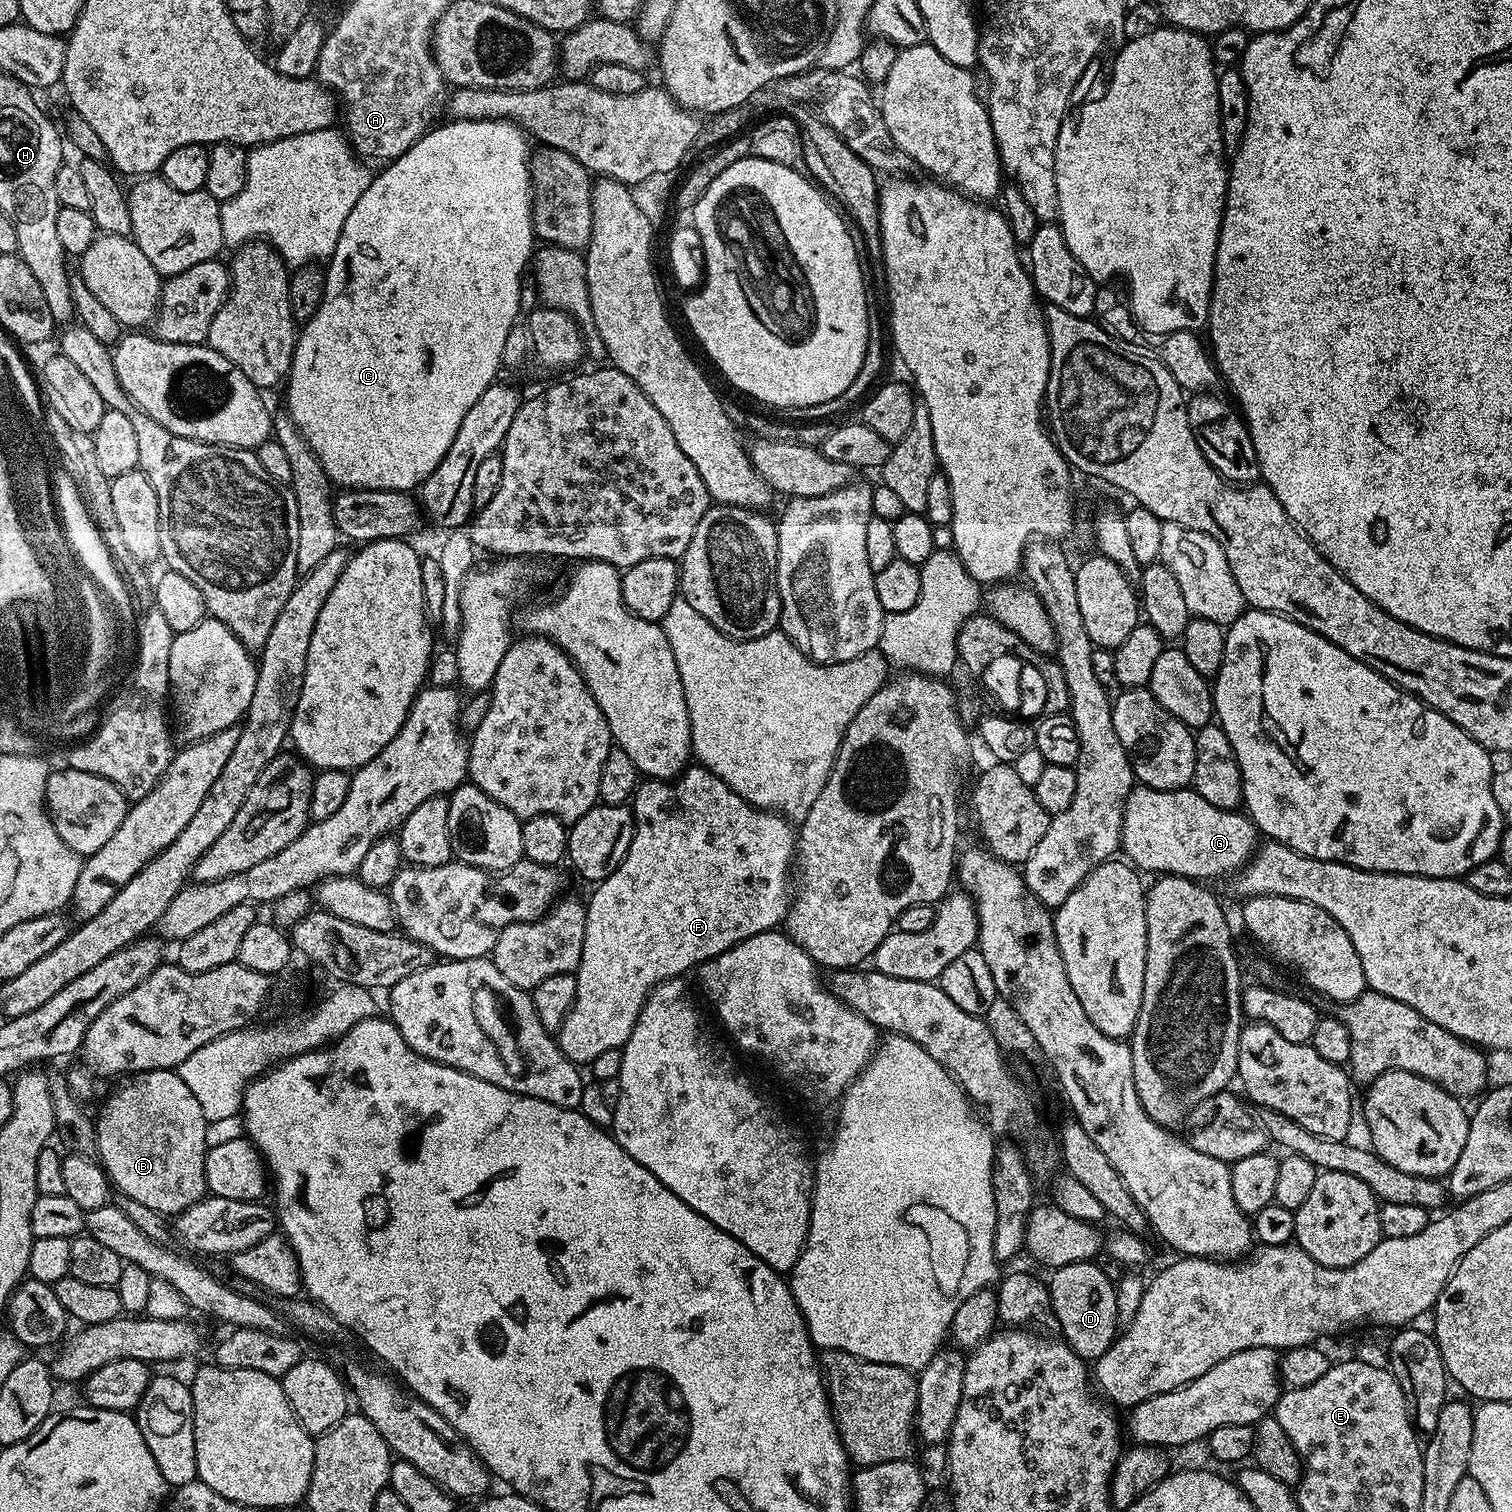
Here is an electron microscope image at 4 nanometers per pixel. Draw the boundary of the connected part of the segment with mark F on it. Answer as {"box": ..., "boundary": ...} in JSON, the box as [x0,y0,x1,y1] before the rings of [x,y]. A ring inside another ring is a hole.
{"box":[558,766,797,1066],"boundary":[[[689,766],[676,777],[675,780],[645,779],[636,789],[636,795],[630,801],[632,816],[636,820],[636,829],[630,842],[630,850],[626,850],[626,858],[605,880],[599,881],[592,892],[592,897],[586,900],[586,938],[582,942],[582,958],[574,973],[576,978],[576,1001],[566,1014],[558,1033],[560,1048],[577,1066],[588,1066],[602,1050],[623,1049],[624,1043],[630,1038],[634,1030],[634,1022],[638,1022],[638,1014],[651,994],[653,988],[664,980],[674,980],[683,977],[683,972],[695,969],[707,960],[715,960],[726,950],[733,948],[738,942],[750,938],[754,934],[771,932],[779,929],[787,919],[790,907],[790,884],[788,888],[788,873],[794,870],[796,858],[797,833],[793,825],[779,812],[770,812],[762,808],[755,808],[746,802],[718,774],[708,768]]]}

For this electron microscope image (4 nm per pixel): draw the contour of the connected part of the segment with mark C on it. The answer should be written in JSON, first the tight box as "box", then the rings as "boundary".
{"box":[286,119,534,493],"boundary":[[[449,119],[448,124],[433,127],[425,132],[424,137],[414,142],[410,150],[406,150],[397,160],[385,163],[381,172],[377,171],[372,177],[370,186],[366,186],[366,194],[358,198],[354,210],[350,210],[350,215],[346,218],[346,226],[342,226],[342,234],[338,238],[338,246],[334,254],[327,261],[326,275],[324,277],[324,297],[314,314],[314,318],[303,321],[296,338],[296,349],[292,352],[292,365],[286,377],[288,384],[288,405],[286,411],[288,417],[298,426],[302,438],[314,450],[322,470],[328,475],[329,481],[341,489],[365,488],[366,490],[394,490],[395,492],[411,493],[419,489],[421,482],[430,476],[442,462],[446,450],[450,450],[450,442],[454,442],[454,434],[458,434],[458,426],[462,426],[462,418],[482,398],[482,394],[497,379],[496,371],[501,371],[501,360],[503,358],[503,346],[506,343],[506,336],[510,334],[513,327],[518,324],[516,315],[520,312],[520,275],[525,275],[530,261],[534,255],[534,233],[532,231],[532,170],[530,167],[530,145],[529,137],[523,128],[510,120],[453,120]]]}

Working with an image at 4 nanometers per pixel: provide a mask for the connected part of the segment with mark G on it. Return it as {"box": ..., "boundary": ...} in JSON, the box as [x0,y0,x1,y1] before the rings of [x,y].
{"box":[1120,786,1258,882],"boundary":[[[1136,786],[1126,798],[1120,843],[1123,855],[1141,873],[1212,882],[1208,880],[1231,877],[1252,859],[1258,847],[1256,836],[1256,825],[1243,811],[1213,806],[1191,787],[1158,790]]]}

